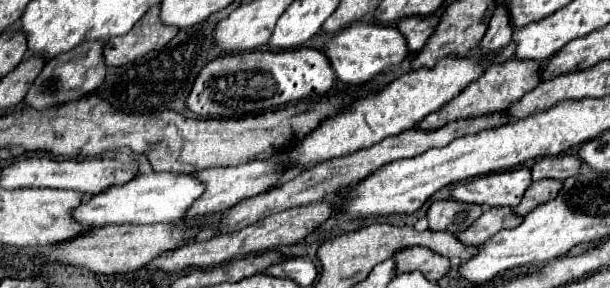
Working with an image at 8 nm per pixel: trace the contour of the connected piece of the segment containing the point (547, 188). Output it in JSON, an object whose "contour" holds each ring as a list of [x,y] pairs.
{"contour":[[[538,180],[538,182],[532,182],[532,186],[528,186],[528,190],[524,192],[524,198],[520,202],[520,206],[514,208],[514,212],[518,216],[524,216],[528,212],[532,212],[538,204],[544,204],[552,198],[556,198],[556,194],[560,192],[560,182],[554,182],[554,180]]]}

